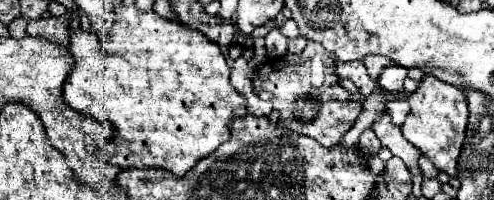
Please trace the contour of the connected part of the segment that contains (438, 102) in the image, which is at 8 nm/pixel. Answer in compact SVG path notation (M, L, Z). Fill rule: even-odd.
M426 75L418 89L412 93L402 93L396 99L404 99L410 103L410 113L402 125L404 137L416 145L422 155L426 155L438 171L448 173L450 177L458 177L458 157L460 156L468 125L468 101L462 89L454 89L438 81L436 77Z

